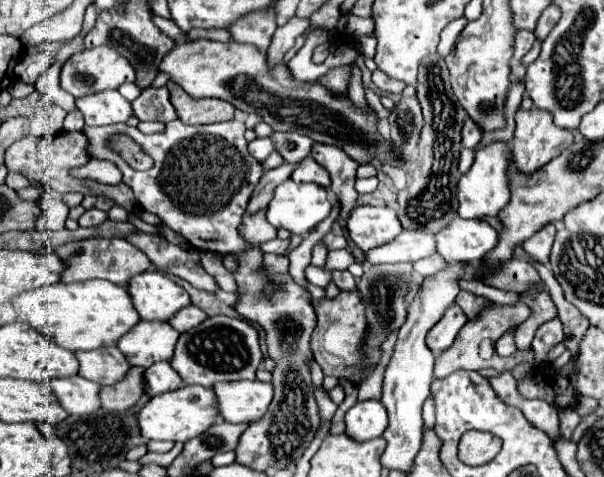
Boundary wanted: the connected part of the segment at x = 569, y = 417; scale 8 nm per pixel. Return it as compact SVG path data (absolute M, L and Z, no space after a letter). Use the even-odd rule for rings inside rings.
M565 409L565 411L559 413L559 419L561 419L561 433L563 433L563 437L571 439L575 427L581 423L579 413L575 409Z

